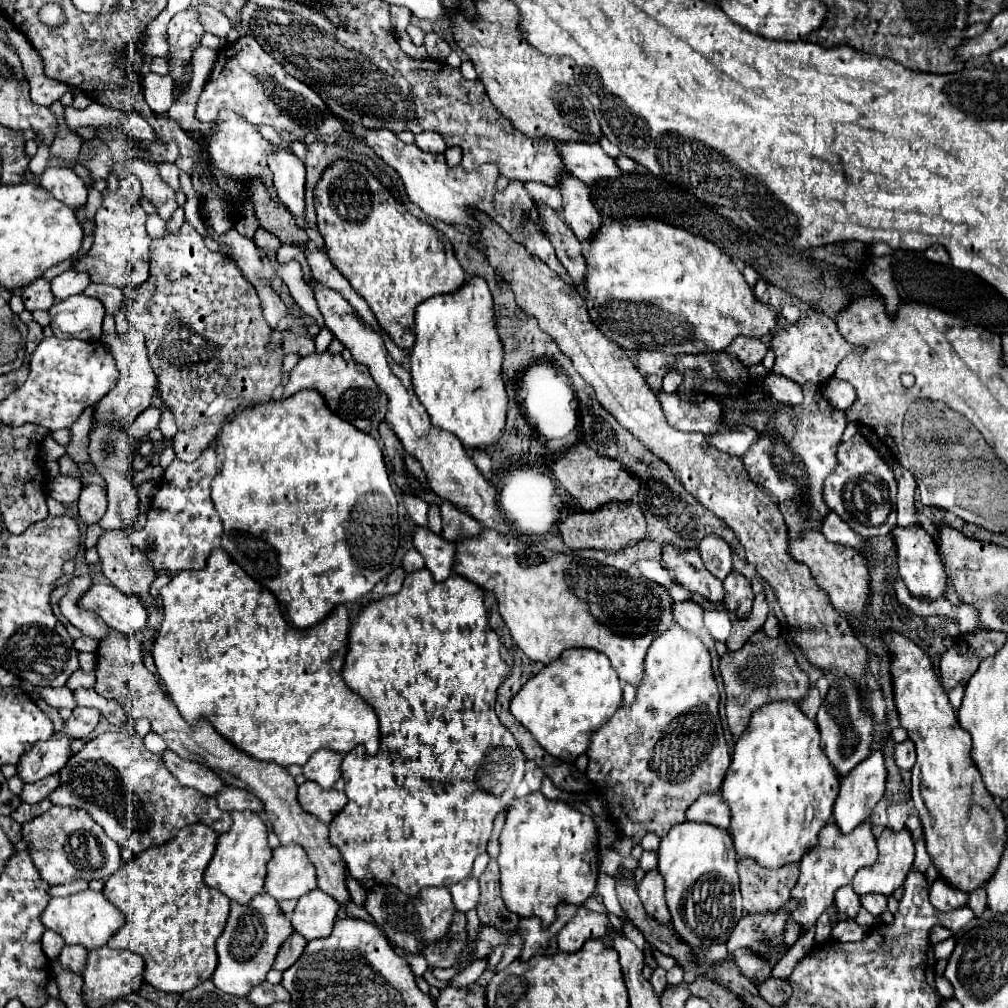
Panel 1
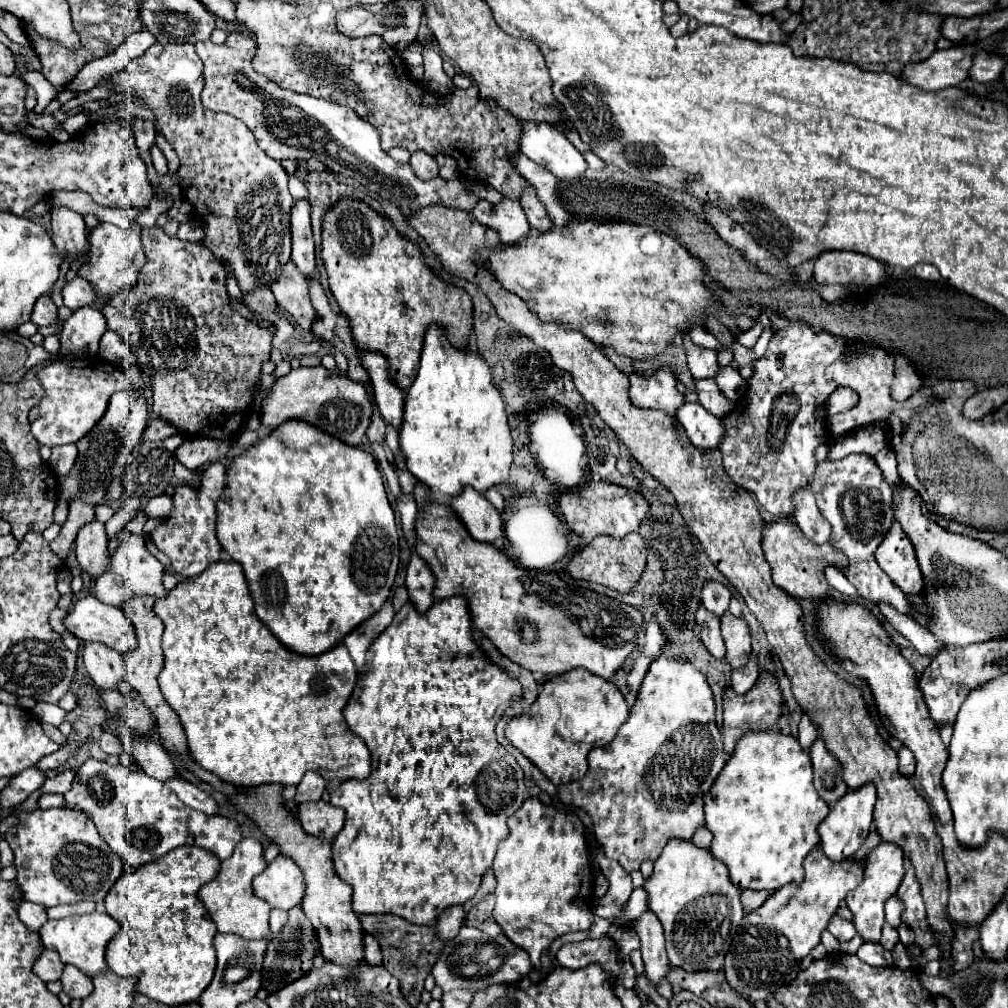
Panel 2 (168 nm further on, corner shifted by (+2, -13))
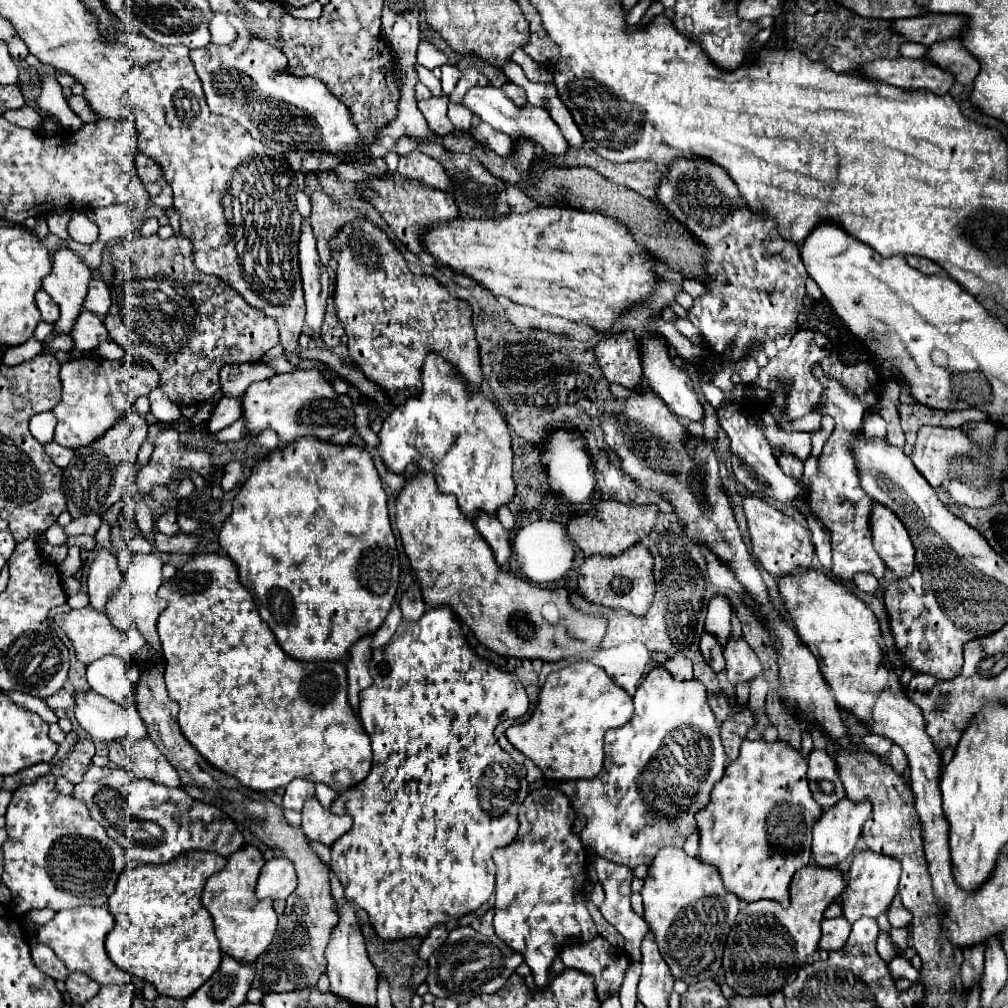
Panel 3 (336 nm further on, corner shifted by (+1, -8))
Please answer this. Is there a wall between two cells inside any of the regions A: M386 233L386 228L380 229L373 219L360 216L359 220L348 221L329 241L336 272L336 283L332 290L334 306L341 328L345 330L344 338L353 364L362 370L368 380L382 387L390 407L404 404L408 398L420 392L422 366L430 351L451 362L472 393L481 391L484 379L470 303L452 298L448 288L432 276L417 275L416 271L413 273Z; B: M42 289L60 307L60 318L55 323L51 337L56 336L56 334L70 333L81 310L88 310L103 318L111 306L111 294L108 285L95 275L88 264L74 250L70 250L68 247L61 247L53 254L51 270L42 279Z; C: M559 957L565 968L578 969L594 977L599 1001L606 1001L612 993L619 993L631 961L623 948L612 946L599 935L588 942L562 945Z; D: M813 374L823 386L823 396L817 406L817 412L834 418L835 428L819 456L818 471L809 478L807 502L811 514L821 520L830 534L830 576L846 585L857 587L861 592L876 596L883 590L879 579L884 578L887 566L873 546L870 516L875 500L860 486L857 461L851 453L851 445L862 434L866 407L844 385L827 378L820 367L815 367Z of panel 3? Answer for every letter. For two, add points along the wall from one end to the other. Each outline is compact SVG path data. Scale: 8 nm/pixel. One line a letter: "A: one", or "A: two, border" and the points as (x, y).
A: one
B: two, border (95, 275), (89, 280), (87, 285), (86, 293), (81, 303), (83, 309)
C: one
D: two, border (878, 579), (871, 573), (859, 572), (853, 578), (852, 584)

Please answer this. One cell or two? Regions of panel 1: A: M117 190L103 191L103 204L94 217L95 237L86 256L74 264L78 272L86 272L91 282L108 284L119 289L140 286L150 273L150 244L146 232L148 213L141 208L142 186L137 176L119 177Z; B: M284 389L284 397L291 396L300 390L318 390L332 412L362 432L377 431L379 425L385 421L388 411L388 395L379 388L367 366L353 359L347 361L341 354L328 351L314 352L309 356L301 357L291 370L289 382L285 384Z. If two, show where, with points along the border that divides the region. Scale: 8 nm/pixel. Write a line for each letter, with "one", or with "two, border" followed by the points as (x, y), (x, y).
A: one
B: one

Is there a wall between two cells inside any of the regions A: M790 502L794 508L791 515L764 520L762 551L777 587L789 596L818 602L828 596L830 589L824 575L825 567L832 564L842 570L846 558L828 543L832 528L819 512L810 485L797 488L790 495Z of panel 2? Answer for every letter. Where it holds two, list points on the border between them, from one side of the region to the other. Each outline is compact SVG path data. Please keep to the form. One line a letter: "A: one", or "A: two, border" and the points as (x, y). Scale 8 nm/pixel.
A: two, border (791, 515), (798, 528), (807, 537), (818, 543), (827, 543)

